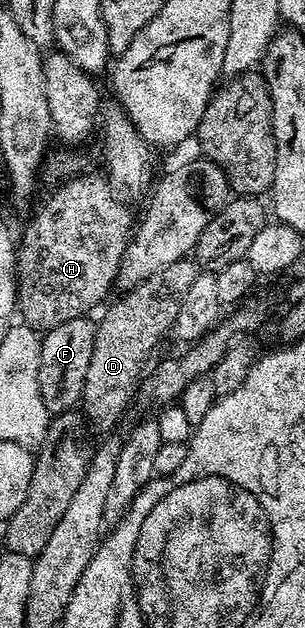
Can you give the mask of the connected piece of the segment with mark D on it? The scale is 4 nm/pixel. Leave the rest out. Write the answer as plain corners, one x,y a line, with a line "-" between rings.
191,257
166,264
162,272
154,272
154,276
131,287
125,293
128,295
118,299
105,312
104,319
96,322
94,352
90,352
82,399
82,413
91,429
93,426
96,430
108,430
104,432
115,431
112,429
116,421
123,416
128,400
133,398
141,381
144,361
151,356
160,337
171,331
174,320
178,320
178,308
182,308
182,300
186,292
190,292
190,284
194,284
197,273
197,263

